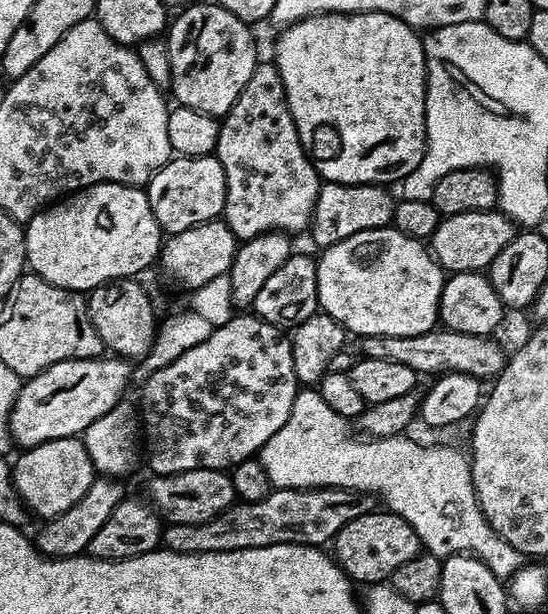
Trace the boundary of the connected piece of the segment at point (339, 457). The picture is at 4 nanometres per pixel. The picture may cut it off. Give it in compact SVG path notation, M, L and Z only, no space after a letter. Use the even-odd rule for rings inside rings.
M311 386L298 389L283 427L267 440L267 444L261 446L257 454L273 489L336 489L370 494L379 500L381 498L386 504L384 507L390 513L407 520L419 536L422 547L436 558L444 560L451 555L468 553L487 564L492 574L502 580L511 578L515 571L521 569L525 556L493 530L480 508L474 490L470 457L465 452L463 454L449 444L433 447L417 444L407 434L396 434L395 437L355 438L349 426L350 421L335 412L323 400L318 389Z

